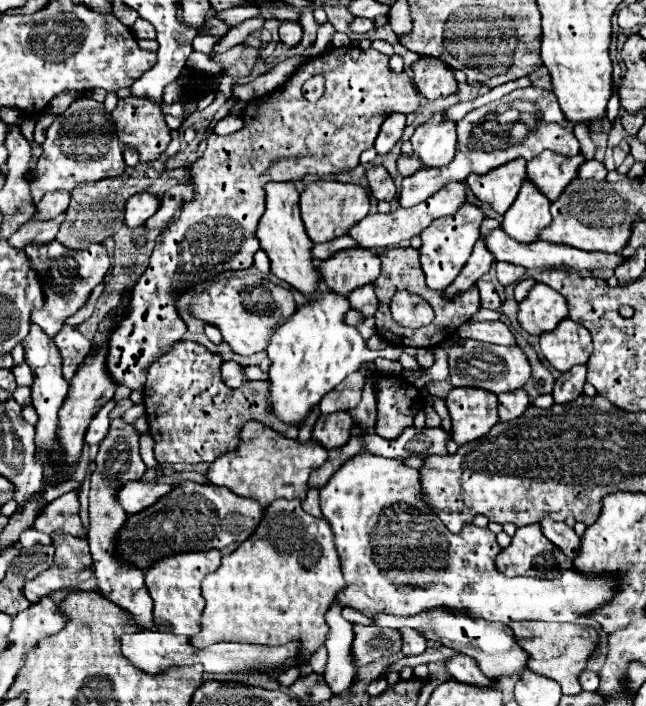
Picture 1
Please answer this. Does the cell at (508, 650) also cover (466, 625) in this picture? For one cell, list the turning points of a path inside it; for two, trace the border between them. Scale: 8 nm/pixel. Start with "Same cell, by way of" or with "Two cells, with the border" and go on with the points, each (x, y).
Same cell, by way of (487, 637)

